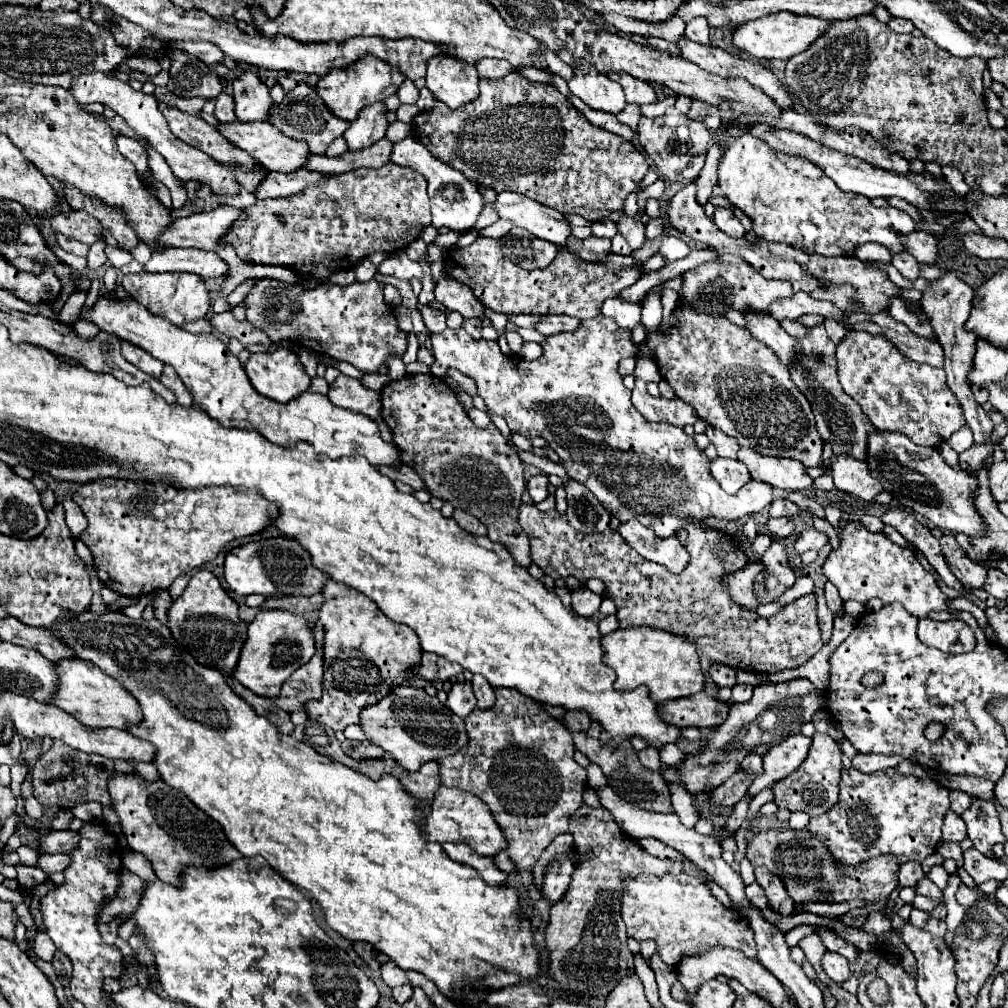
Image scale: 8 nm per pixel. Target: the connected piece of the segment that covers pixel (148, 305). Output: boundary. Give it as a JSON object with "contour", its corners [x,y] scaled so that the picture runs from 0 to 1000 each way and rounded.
{"contour":[[[185,270],[127,272],[121,276],[121,284],[131,294],[131,298],[137,298],[137,302],[141,302],[149,312],[161,313],[173,323],[181,323],[183,319],[202,315],[208,306],[208,296],[202,278],[194,272],[185,272]]]}

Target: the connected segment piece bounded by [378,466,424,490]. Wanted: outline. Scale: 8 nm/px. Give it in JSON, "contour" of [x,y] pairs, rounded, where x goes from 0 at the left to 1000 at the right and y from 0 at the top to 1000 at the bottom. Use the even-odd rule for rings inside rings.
{"contour":[[[399,462],[399,464],[375,464],[379,470],[383,470],[389,476],[397,476],[401,480],[405,480],[409,486],[421,486],[421,478],[417,476],[417,472],[407,464],[407,462]]]}

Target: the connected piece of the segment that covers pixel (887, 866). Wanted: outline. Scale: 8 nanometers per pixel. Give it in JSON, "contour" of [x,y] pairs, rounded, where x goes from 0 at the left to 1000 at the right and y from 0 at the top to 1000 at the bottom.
{"contour":[[[780,819],[780,821],[764,821],[752,825],[742,833],[738,851],[742,851],[746,859],[758,859],[764,865],[768,865],[772,871],[776,871],[788,897],[798,897],[798,895],[833,897],[843,893],[855,893],[855,895],[881,893],[885,883],[891,879],[893,857],[891,853],[887,853],[887,849],[871,849],[851,859],[833,861],[831,857],[827,857],[827,851],[823,849],[819,837],[815,837],[815,833],[806,829],[800,821],[788,823]]]}

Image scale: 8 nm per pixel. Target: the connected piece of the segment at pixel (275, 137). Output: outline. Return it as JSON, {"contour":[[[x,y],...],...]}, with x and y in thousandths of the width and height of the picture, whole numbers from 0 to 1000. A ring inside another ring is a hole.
{"contour":[[[232,119],[226,123],[216,123],[214,127],[224,139],[228,139],[228,143],[232,143],[234,147],[240,147],[242,151],[246,151],[256,165],[264,167],[264,169],[274,169],[274,171],[292,171],[296,167],[300,167],[300,163],[306,157],[306,145],[300,139],[292,139],[282,135],[276,127],[272,127],[270,123],[244,123],[240,119]]]}

